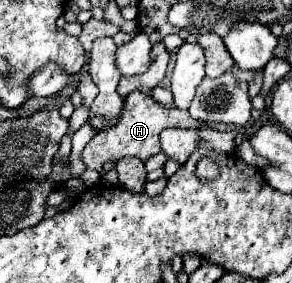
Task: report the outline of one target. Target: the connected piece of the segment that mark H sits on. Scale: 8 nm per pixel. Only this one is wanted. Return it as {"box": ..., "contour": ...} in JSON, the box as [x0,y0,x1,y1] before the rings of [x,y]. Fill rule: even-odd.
{"box":[82,91,206,171],"contour":[[[134,91],[126,97],[126,107],[124,113],[118,121],[116,127],[112,127],[110,131],[100,131],[92,137],[92,141],[88,143],[88,147],[82,151],[82,161],[87,168],[101,171],[101,167],[105,163],[114,163],[120,157],[138,157],[140,161],[148,161],[152,155],[161,152],[160,133],[166,128],[204,128],[206,125],[200,121],[192,119],[188,115],[188,111],[180,111],[176,107],[164,107],[160,103],[156,103],[152,97]]]}

